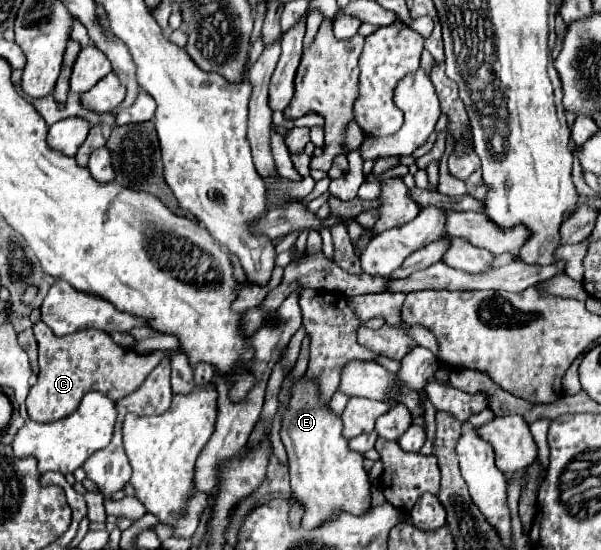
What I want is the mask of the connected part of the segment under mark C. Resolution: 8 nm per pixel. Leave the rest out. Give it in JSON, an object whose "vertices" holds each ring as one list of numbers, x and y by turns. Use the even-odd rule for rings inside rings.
{"vertices":[[37,322,33,324,33,332,39,342,39,376,37,384,29,390,25,404,29,418,35,422,53,422,69,416,77,410,85,392,91,390,97,390,117,402,119,398,135,392,145,382,149,372,161,362,161,358,173,353,173,350,165,350,137,354,135,350,117,346,107,332,95,328,57,338,45,322]]}

